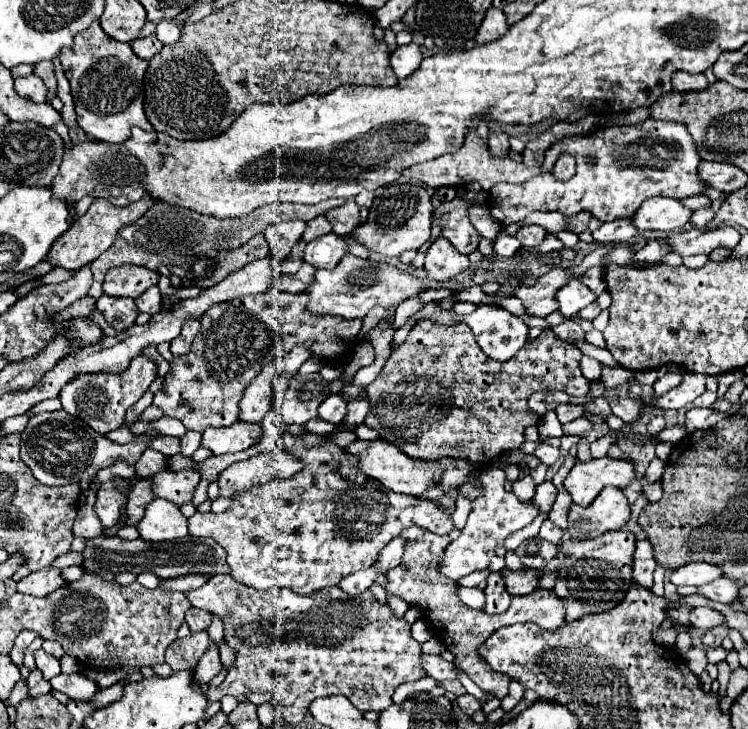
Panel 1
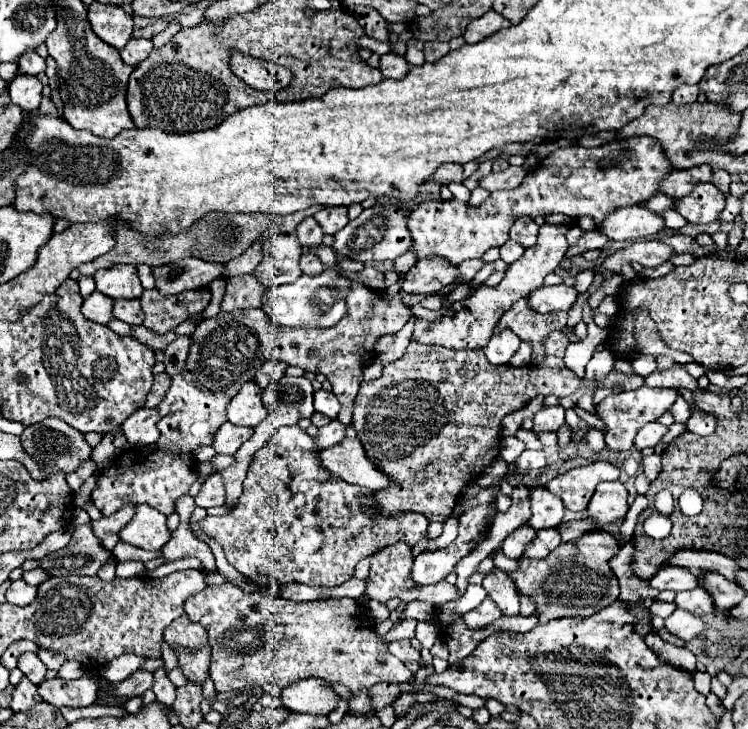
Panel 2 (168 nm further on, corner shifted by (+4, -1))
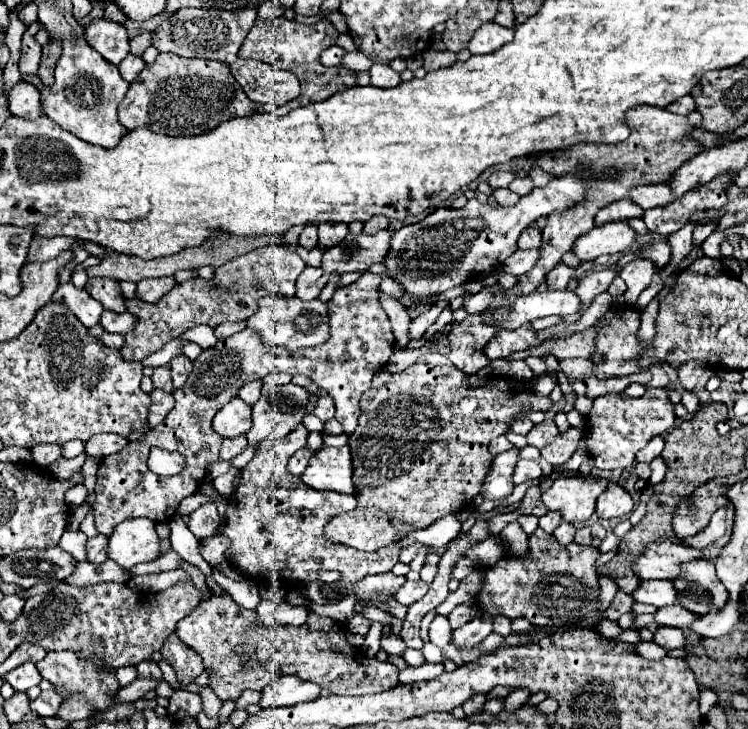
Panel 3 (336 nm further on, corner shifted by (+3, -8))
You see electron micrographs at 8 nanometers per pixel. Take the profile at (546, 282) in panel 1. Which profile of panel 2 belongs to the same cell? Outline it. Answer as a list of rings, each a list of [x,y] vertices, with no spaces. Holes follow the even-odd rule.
[[[522,298],[500,318],[494,332],[502,330],[502,328],[510,328],[522,340],[530,340],[534,346],[532,364],[540,364],[542,356],[544,356],[540,342],[544,340],[544,336],[548,332],[562,330],[566,326],[566,320],[568,320],[568,314],[538,314],[538,312],[534,312],[528,308],[528,298]]]

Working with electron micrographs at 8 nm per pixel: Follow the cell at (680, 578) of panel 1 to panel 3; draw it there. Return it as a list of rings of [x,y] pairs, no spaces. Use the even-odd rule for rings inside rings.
[[[641,581],[639,589],[631,593],[635,601],[655,605],[655,607],[665,607],[673,605],[677,601],[677,591],[671,581]]]

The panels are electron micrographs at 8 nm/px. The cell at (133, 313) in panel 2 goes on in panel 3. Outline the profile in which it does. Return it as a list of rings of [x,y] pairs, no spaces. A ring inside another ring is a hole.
[[[103,311],[103,317],[99,319],[103,331],[107,333],[129,333],[133,329],[133,325],[137,325],[137,319],[131,313],[111,313],[111,311]]]

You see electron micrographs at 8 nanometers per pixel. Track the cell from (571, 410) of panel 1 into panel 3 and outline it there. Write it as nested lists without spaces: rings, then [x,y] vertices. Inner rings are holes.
[[[545,419],[543,423],[533,425],[533,429],[527,433],[527,441],[529,441],[529,445],[533,445],[533,447],[537,447],[537,449],[543,449],[543,447],[549,445],[557,435],[559,435],[557,425],[555,425],[551,419]]]

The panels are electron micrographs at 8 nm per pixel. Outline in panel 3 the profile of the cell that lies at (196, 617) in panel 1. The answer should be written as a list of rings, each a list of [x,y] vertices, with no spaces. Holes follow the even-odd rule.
[[[175,633],[165,641],[163,649],[161,649],[163,657],[173,665],[175,673],[177,673],[177,681],[181,685],[189,685],[195,681],[197,675],[203,673],[203,663],[201,659],[195,655],[193,649],[189,649]]]

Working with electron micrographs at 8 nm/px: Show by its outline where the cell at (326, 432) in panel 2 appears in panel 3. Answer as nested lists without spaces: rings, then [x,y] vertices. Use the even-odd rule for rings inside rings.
[[[307,447],[299,449],[297,453],[293,453],[293,455],[291,455],[291,459],[289,459],[289,463],[287,463],[289,473],[291,473],[291,475],[301,475],[301,473],[305,471],[305,467],[307,467],[307,463],[309,463],[309,457],[311,457],[311,455],[313,455],[313,451],[311,451],[311,449],[307,449]]]

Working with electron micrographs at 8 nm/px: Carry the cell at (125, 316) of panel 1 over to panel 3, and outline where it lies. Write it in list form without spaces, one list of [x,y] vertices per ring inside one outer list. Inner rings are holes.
[[[73,283],[59,285],[51,297],[53,303],[63,303],[85,327],[93,327],[99,323],[103,307],[99,301],[91,299],[87,291],[77,289]]]

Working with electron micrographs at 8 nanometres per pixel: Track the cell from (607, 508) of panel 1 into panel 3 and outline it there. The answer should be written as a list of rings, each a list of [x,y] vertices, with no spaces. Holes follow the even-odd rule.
[[[609,483],[603,495],[597,499],[597,515],[601,519],[613,519],[623,517],[633,511],[633,499],[631,495],[617,483]]]

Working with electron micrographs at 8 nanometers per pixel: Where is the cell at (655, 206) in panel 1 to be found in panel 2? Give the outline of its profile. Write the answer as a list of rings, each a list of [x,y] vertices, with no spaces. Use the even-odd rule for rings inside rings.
[[[628,206],[624,210],[616,210],[614,214],[608,214],[600,230],[610,240],[652,238],[664,230],[664,218],[662,214],[654,214],[644,206]]]

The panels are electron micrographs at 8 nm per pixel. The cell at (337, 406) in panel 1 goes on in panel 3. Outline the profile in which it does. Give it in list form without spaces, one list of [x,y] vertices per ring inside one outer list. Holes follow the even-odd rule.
[[[323,395],[323,397],[317,399],[313,415],[317,415],[321,421],[329,421],[329,419],[335,417],[335,405],[333,405],[333,401],[331,401],[329,395]]]

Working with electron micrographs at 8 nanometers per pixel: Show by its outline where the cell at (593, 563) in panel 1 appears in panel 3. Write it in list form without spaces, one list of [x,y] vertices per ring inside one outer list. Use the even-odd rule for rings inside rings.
[[[535,529],[529,535],[529,553],[525,557],[503,555],[495,565],[485,567],[483,587],[475,595],[475,605],[491,617],[503,615],[509,619],[525,617],[533,627],[567,627],[567,625],[589,625],[597,615],[599,577],[595,573],[595,559],[599,551],[577,543],[559,545],[553,535]]]

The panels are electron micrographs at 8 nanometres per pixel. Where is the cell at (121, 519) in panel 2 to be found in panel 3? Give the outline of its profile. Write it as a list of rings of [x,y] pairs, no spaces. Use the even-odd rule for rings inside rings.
[[[97,535],[93,539],[87,541],[87,561],[89,563],[103,563],[107,559],[107,537],[105,535]]]

